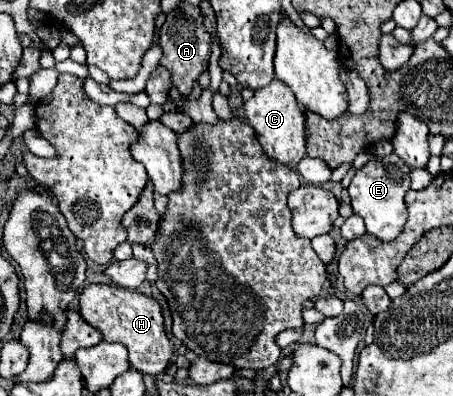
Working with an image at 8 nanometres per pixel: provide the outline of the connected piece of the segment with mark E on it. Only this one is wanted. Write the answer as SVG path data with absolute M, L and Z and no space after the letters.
M394 153L390 157L372 157L362 169L356 171L348 193L350 203L356 215L360 215L366 223L366 233L374 235L382 241L394 241L408 221L408 211L404 205L404 195L410 189L410 167Z

